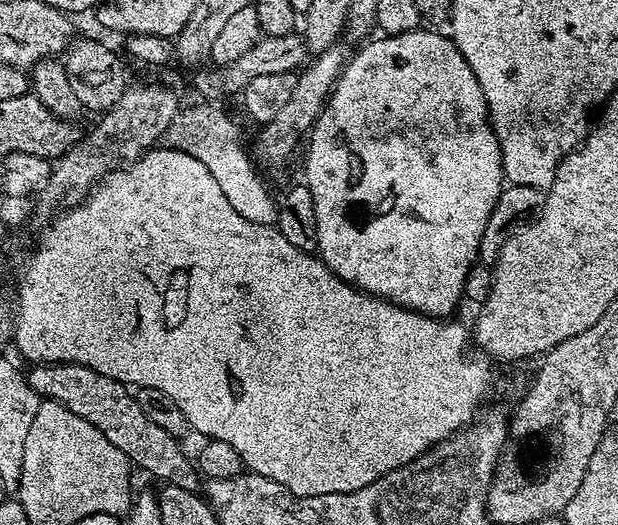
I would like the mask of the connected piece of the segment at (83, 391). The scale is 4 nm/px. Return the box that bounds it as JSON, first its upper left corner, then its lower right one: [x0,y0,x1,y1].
[26,362,202,491]

